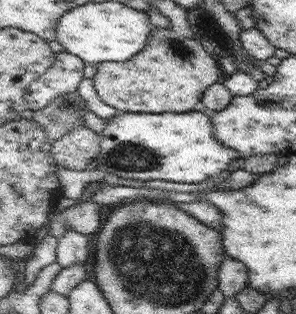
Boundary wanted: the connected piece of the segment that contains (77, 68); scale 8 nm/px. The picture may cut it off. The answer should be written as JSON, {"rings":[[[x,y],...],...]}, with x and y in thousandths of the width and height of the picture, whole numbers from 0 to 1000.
{"rings":[[[240,166],[193,172],[186,204],[128,258],[91,280],[98,344],[118,354],[159,344],[203,306],[223,306],[274,283],[287,248],[294,194]]]}

